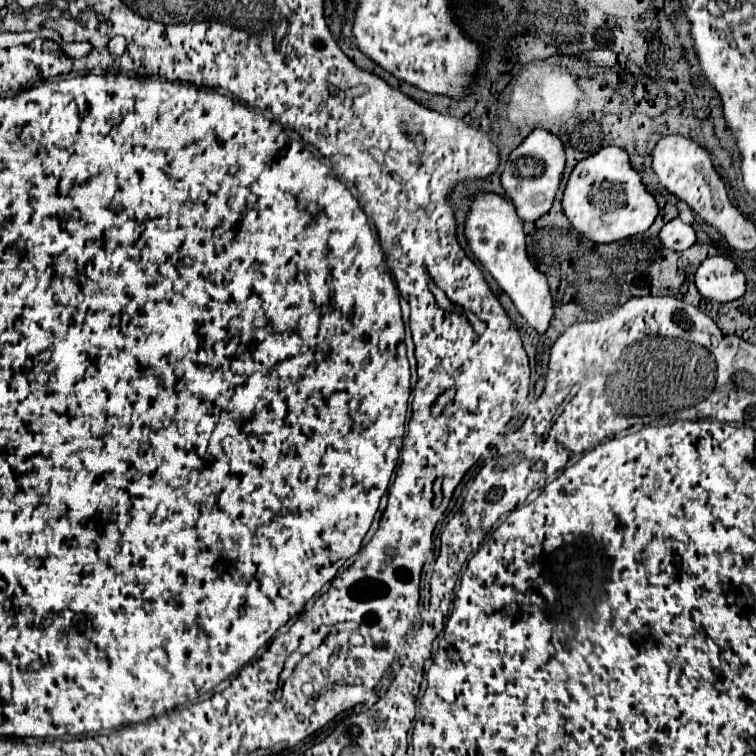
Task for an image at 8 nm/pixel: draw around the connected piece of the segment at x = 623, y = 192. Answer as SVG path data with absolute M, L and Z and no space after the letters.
M603 147L575 165L567 179L561 205L569 225L599 245L647 231L659 213L653 195L645 189L627 153L619 147Z

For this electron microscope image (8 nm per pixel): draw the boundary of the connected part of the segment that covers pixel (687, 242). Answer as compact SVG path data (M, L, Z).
M679 217L665 223L663 229L659 231L659 241L663 247L671 251L685 251L695 243L695 231L691 225L683 223Z

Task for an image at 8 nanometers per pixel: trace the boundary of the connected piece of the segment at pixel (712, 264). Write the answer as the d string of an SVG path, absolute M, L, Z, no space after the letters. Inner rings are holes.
M709 257L695 271L695 285L705 299L735 301L745 293L745 275L725 257Z

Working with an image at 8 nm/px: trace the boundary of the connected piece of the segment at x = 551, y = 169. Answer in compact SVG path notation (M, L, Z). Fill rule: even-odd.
M533 129L529 137L525 137L523 143L509 153L501 173L501 185L505 189L505 195L515 205L517 215L523 221L537 221L551 209L563 169L565 169L563 145L559 137L555 137L545 129Z

